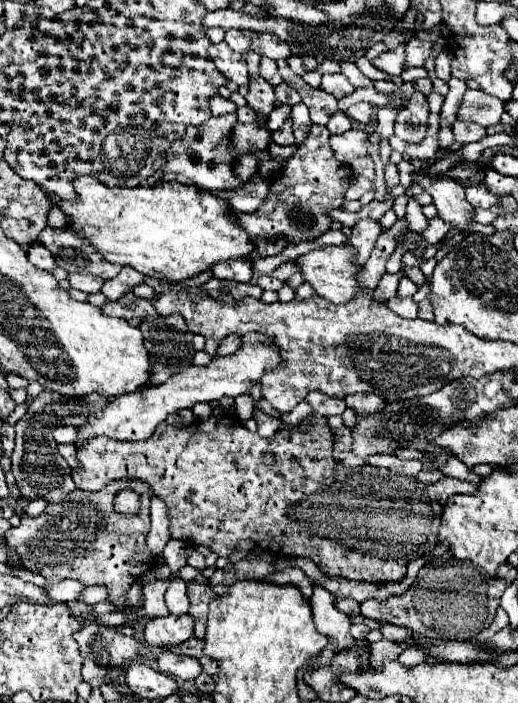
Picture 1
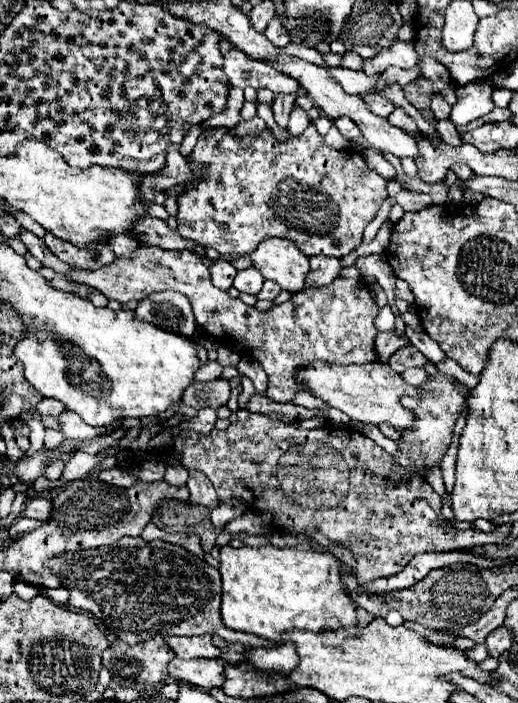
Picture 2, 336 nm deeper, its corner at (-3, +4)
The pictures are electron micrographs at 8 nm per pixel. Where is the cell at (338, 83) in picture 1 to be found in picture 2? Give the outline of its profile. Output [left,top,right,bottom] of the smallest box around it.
[364,95,394,117]

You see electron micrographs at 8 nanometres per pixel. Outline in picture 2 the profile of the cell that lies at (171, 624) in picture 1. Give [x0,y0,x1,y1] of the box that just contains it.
[168,635,220,659]

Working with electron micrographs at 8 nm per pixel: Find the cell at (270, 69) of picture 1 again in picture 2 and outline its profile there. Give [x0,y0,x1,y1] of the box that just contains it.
[176,125,388,257]

